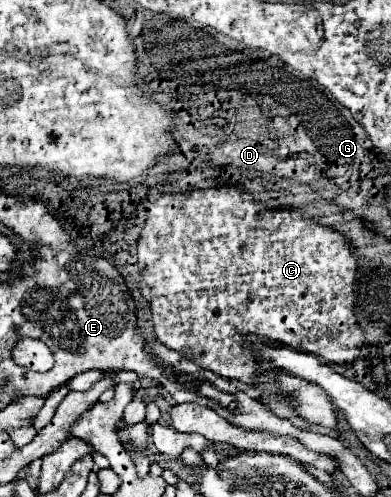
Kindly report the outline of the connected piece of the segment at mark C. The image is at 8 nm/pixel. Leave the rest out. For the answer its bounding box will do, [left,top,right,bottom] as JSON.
[138,187,364,383]

